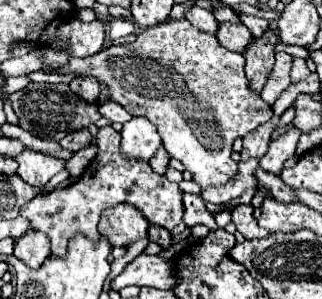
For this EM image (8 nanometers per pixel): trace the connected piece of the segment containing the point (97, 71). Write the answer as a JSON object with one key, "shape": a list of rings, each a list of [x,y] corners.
{"shape":[[[168,18],[158,26],[142,30],[132,44],[108,46],[86,58],[70,58],[68,64],[58,68],[50,68],[44,64],[42,70],[56,74],[74,72],[76,76],[96,78],[108,88],[110,98],[124,106],[132,116],[146,116],[158,126],[164,150],[172,158],[180,160],[188,172],[192,172],[192,180],[200,188],[224,186],[234,180],[238,174],[238,162],[230,158],[232,142],[272,118],[272,108],[260,98],[260,94],[248,90],[248,80],[244,76],[244,56],[226,50],[216,36],[192,28],[188,20]]]}

